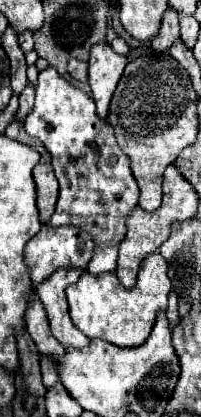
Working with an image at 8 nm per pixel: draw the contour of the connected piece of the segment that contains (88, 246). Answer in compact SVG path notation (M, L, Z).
M42 227L28 243L24 249L24 263L30 271L30 279L34 285L42 283L46 277L50 277L56 269L60 267L82 267L86 269L90 257L92 257L92 249L94 249L94 241L92 237L78 229L78 227Z

